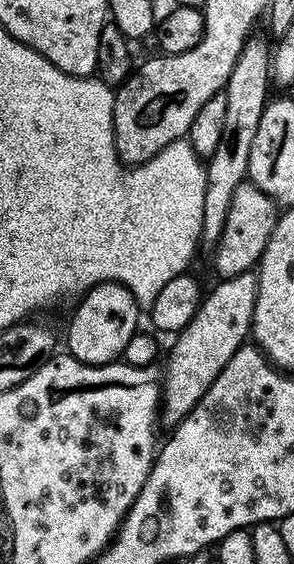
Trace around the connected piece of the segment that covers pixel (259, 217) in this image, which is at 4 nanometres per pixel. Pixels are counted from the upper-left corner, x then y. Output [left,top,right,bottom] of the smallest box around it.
[214,182,277,278]

